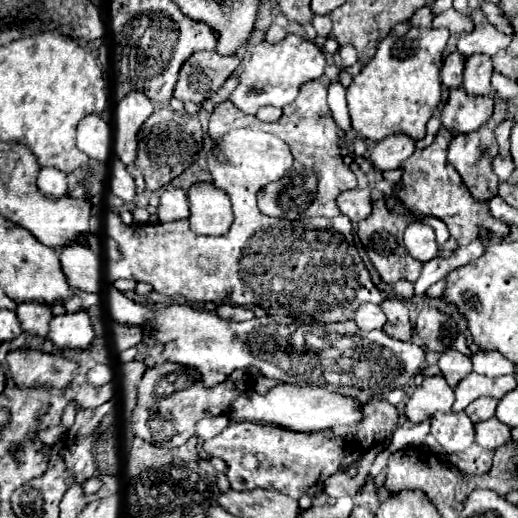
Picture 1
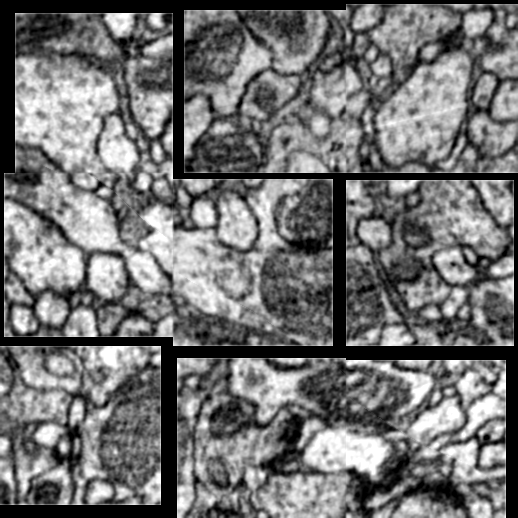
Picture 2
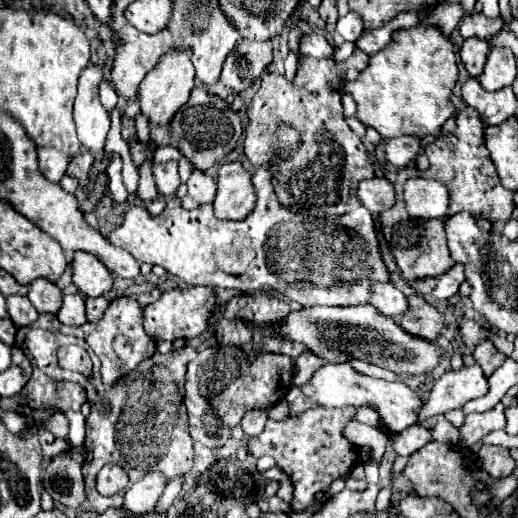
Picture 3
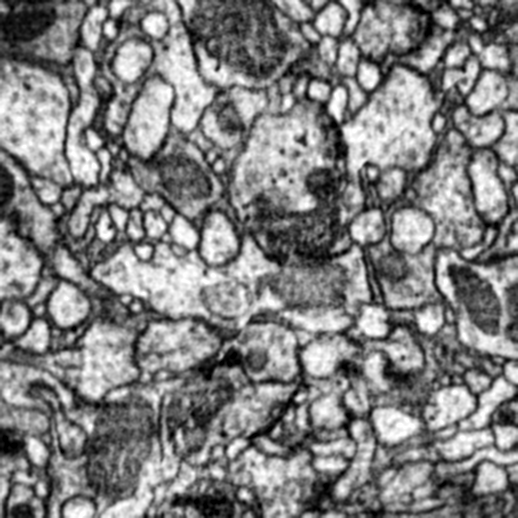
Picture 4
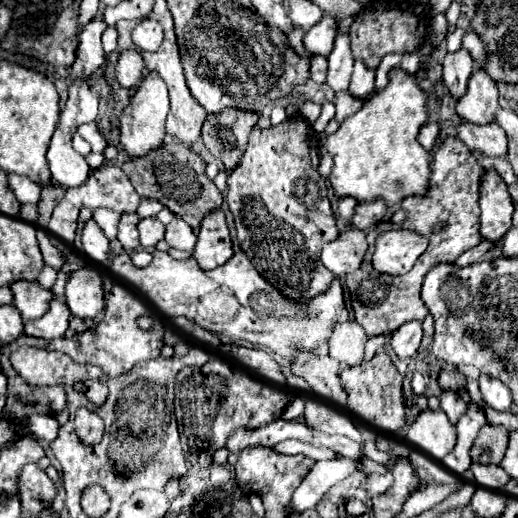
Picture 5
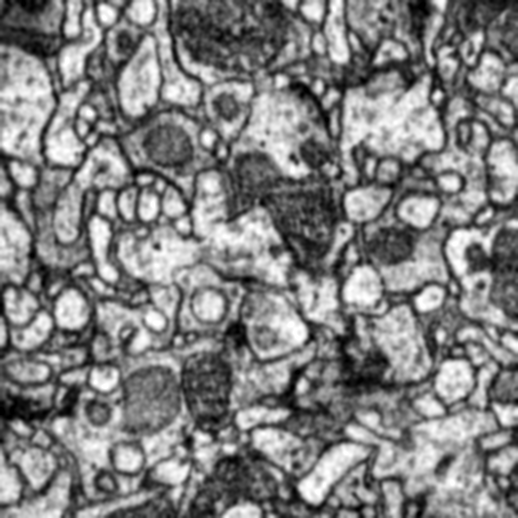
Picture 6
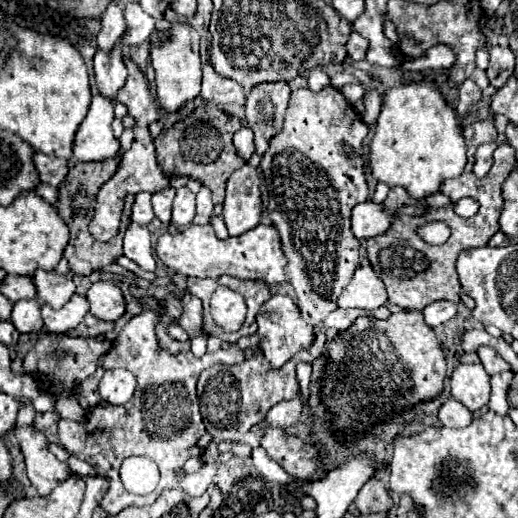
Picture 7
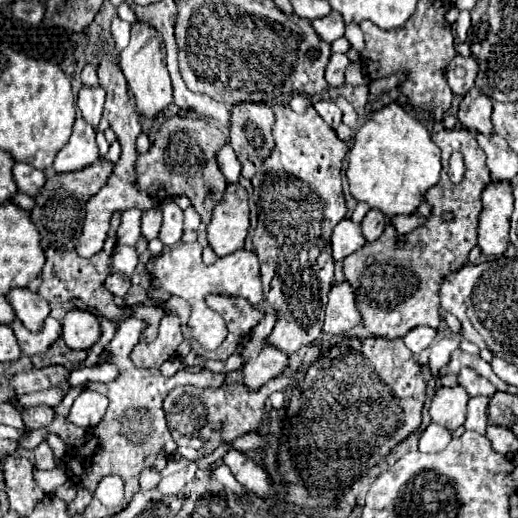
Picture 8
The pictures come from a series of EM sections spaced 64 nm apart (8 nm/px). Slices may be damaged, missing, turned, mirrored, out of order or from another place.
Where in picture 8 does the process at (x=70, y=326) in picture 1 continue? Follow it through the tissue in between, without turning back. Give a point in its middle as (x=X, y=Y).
(x=31, y=344)

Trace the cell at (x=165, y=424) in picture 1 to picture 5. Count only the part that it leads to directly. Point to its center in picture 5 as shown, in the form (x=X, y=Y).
(x=208, y=406)

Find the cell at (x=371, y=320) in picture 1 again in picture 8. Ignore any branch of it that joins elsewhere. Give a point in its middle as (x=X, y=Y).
(x=343, y=317)

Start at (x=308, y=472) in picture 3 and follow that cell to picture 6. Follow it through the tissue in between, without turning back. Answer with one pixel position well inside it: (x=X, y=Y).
(x=294, y=456)

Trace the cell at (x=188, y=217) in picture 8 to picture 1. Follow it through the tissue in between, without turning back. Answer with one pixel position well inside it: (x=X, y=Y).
(x=174, y=206)

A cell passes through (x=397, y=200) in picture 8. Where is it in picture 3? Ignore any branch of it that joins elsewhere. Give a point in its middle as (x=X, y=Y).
(x=406, y=94)

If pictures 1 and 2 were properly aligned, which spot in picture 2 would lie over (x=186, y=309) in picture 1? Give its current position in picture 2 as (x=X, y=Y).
(x=225, y=331)

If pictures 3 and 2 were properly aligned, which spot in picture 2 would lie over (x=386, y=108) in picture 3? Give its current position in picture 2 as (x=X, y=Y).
(x=397, y=143)

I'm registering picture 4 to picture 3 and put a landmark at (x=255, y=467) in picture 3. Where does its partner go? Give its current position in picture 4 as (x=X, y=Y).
(x=231, y=492)

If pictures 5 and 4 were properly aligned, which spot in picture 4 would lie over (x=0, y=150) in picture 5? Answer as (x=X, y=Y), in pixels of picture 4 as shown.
(x=19, y=147)

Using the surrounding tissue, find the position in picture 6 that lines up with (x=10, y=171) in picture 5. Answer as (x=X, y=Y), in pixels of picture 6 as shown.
(x=10, y=158)

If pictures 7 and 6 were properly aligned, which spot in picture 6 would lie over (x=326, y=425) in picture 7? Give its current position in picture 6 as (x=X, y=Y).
(x=313, y=419)

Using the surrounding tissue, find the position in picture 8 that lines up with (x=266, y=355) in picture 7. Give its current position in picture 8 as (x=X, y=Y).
(x=240, y=381)

